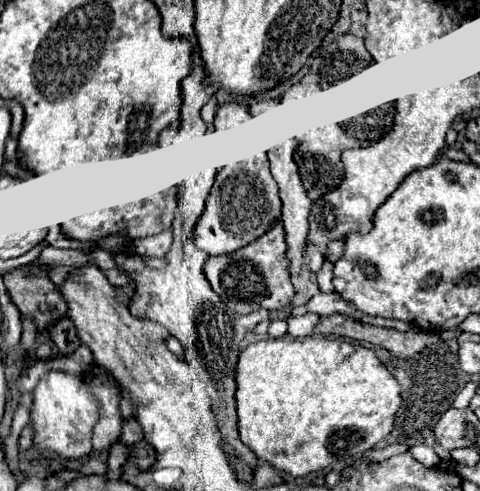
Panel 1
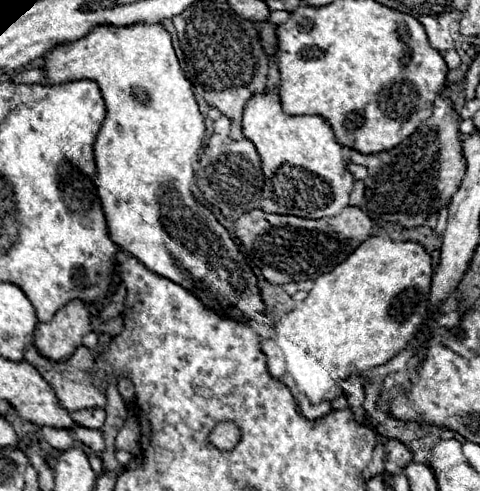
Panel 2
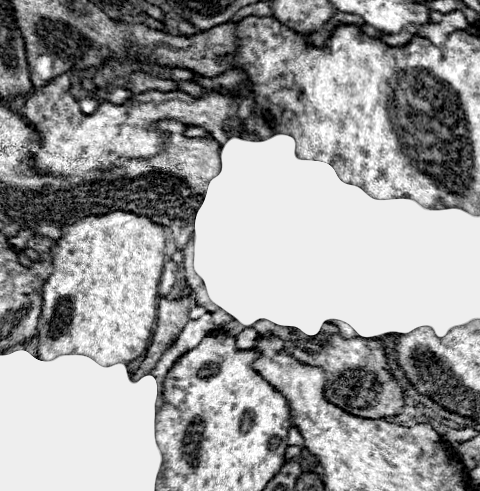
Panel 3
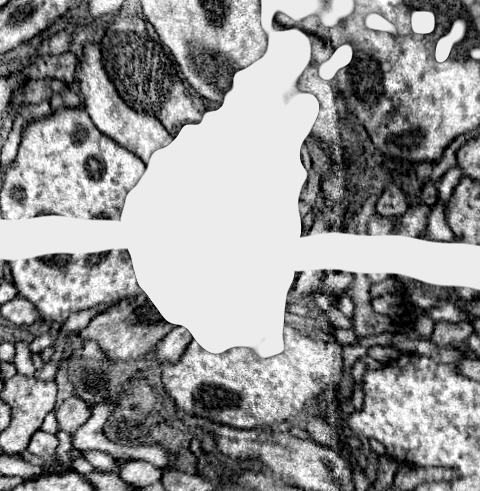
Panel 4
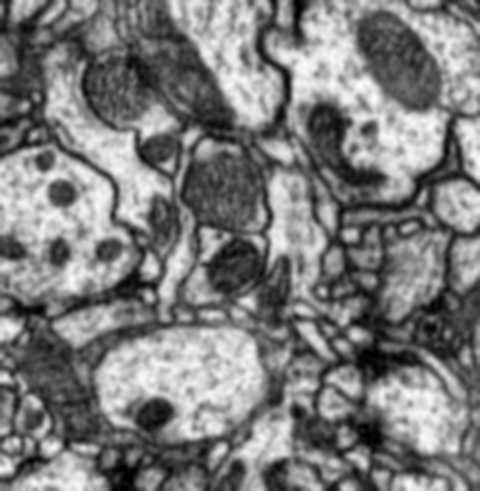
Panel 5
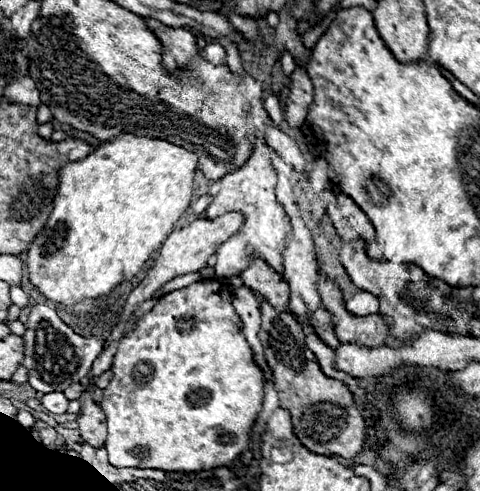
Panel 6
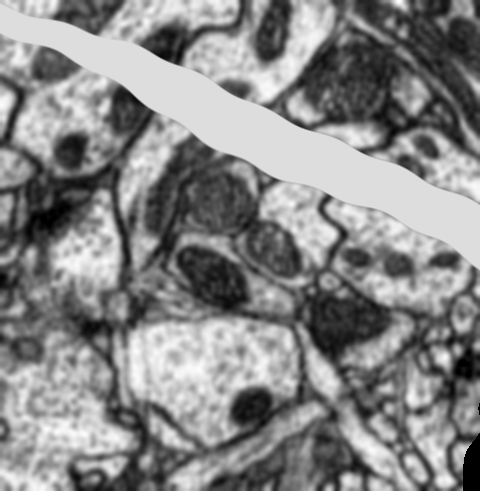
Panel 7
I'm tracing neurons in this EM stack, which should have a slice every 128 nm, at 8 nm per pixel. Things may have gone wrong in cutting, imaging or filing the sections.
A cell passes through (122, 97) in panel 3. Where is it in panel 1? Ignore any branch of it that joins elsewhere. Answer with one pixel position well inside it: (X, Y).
(132, 434)

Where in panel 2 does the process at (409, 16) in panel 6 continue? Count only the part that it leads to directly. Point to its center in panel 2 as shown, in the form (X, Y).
(58, 339)

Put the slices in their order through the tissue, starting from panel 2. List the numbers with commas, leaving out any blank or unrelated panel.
2, 7, 4, 5, 1, 3, 6

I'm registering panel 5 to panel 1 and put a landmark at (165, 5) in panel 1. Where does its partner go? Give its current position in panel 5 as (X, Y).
(304, 22)

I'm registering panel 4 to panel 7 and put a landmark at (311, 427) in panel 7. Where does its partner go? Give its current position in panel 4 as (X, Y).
(153, 422)

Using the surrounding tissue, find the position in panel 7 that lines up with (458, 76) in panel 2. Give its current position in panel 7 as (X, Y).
(458, 310)

